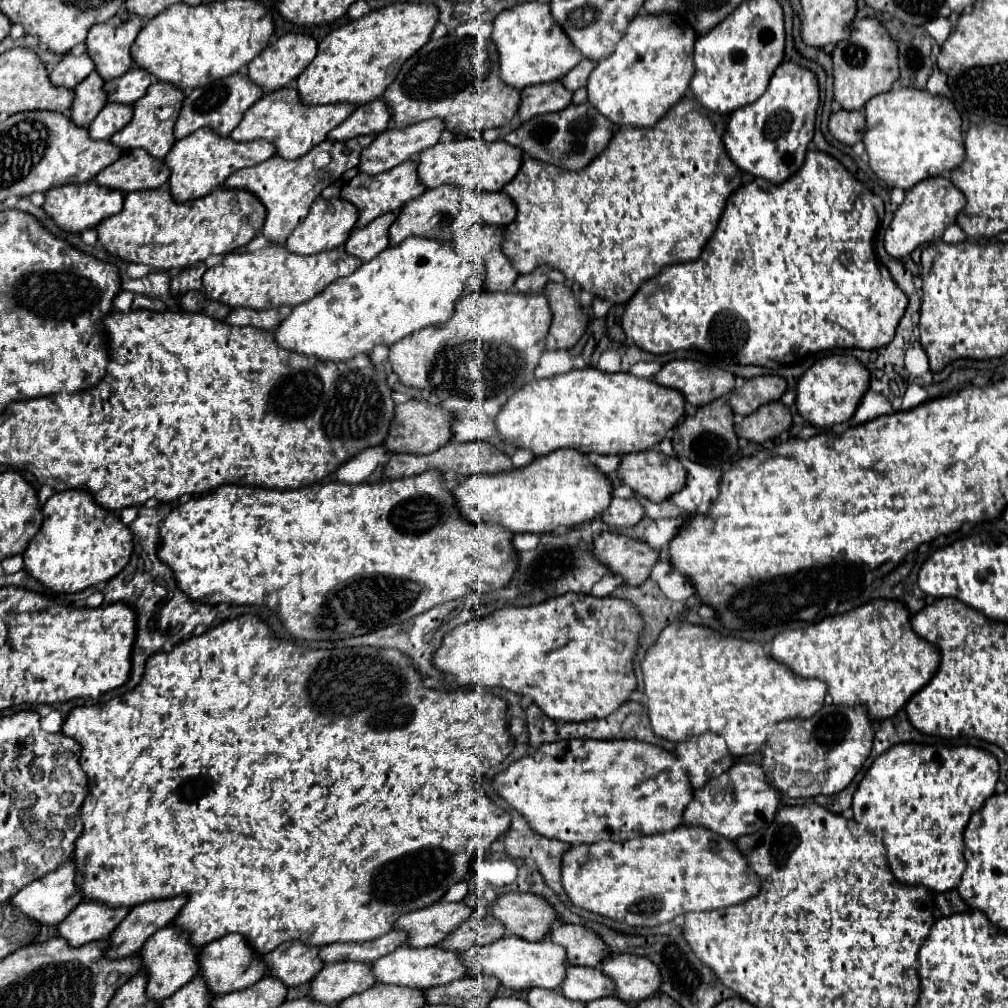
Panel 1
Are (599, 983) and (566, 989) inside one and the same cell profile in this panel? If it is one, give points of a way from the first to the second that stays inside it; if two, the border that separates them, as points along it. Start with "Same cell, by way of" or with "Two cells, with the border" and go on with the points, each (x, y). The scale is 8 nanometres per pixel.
Same cell, by way of (589, 992)

